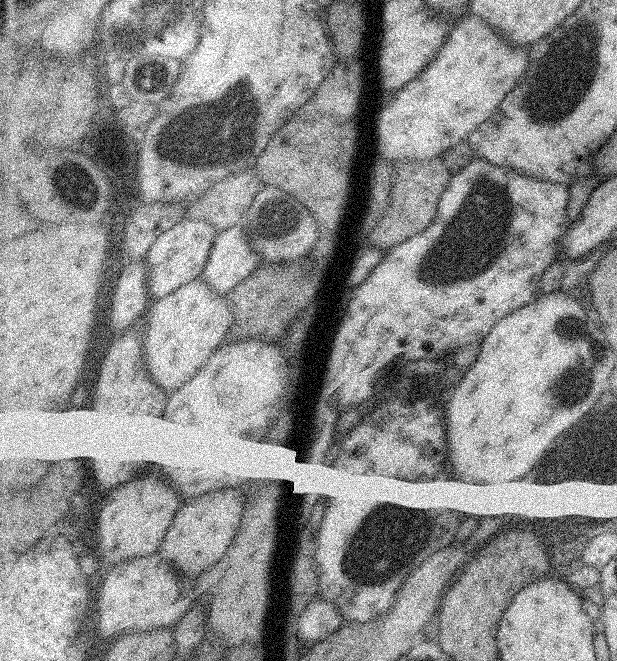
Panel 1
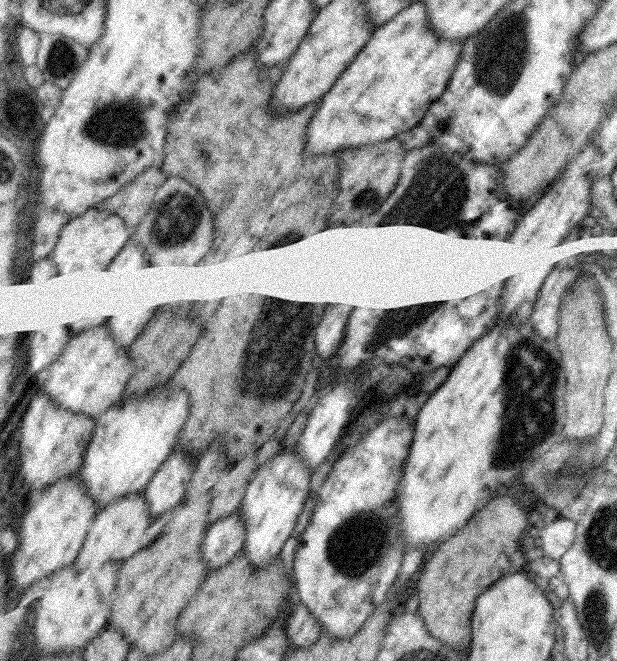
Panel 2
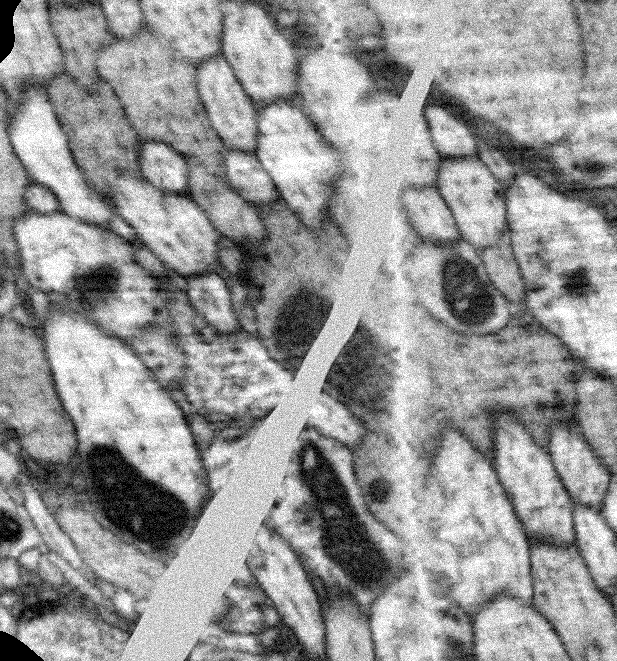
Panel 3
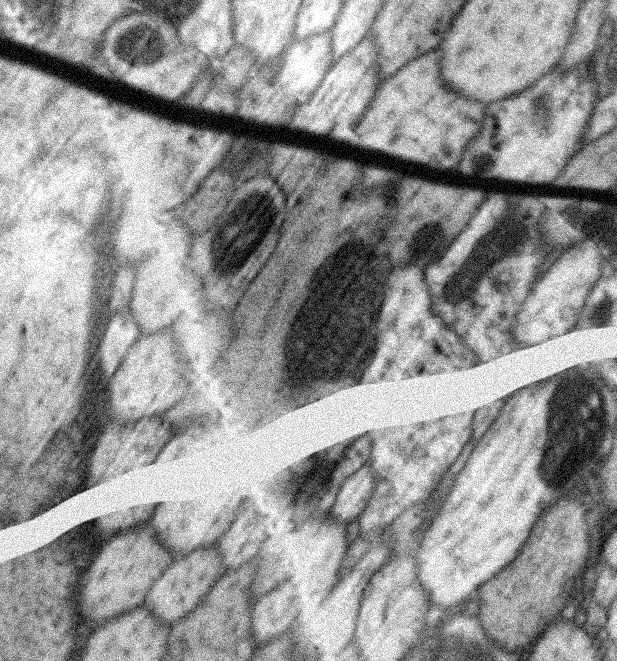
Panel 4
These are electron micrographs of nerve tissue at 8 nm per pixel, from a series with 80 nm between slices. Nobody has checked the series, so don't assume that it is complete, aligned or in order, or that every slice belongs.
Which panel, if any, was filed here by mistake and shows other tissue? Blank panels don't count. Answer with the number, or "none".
none

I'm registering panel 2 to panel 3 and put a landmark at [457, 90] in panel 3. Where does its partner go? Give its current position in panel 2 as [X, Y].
[0, 358]

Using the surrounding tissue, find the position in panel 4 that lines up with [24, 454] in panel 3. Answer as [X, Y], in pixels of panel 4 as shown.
[590, 556]

